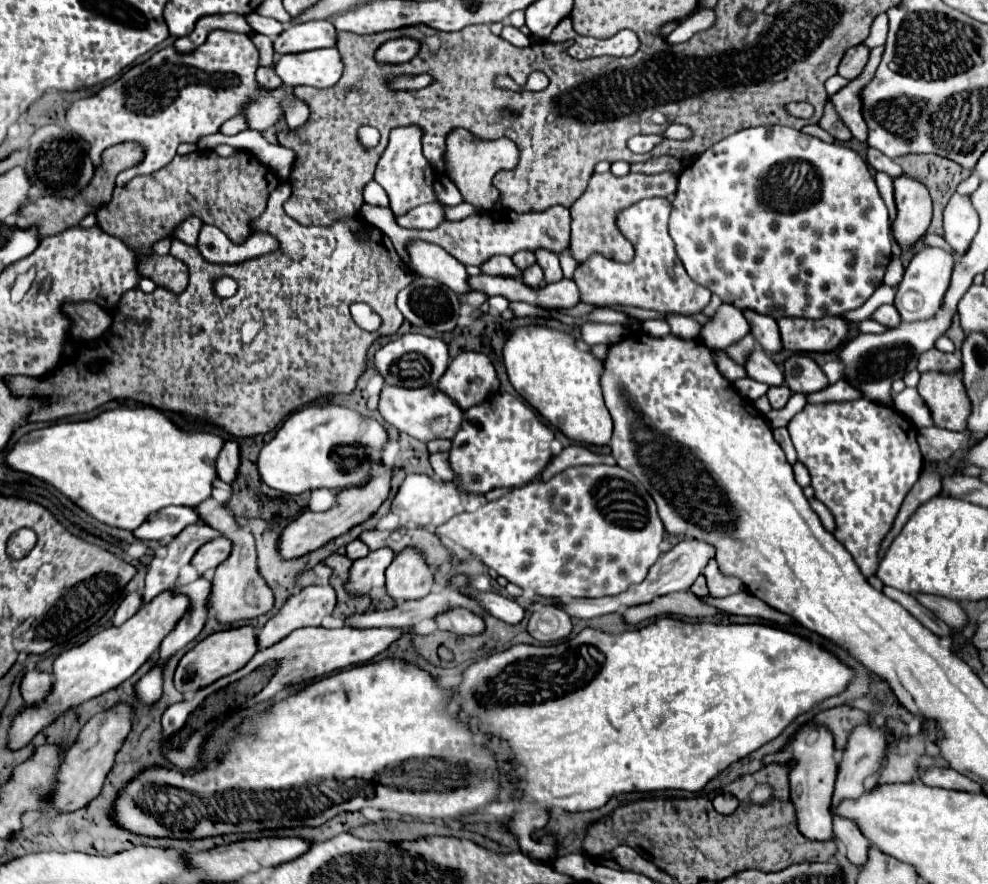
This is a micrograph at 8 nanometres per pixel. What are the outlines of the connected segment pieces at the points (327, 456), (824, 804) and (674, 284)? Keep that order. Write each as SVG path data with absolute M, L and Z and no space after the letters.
M305 406L291 414L275 438L267 442L257 456L257 470L261 480L285 494L303 494L317 488L351 488L363 486L371 472L379 466L379 452L387 442L385 428L357 412L335 406Z
M807 722L797 732L795 738L791 738L787 750L781 750L777 754L765 756L763 764L781 764L787 766L791 760L795 760L795 766L789 770L789 788L791 788L791 802L795 806L797 814L797 828L807 840L835 840L833 834L833 820L829 814L835 776L837 776L837 762L833 758L833 734L823 724Z
M647 198L637 202L635 206L629 206L617 216L617 226L625 234L629 242L633 242L637 254L629 264L613 262L603 256L591 256L587 262L577 266L573 280L579 288L579 298L585 304L593 306L609 306L609 304L621 304L621 306L633 306L643 310L655 310L663 314L683 314L691 316L701 312L709 304L709 290L697 286L685 268L681 266L681 260L677 258L677 252L673 250L673 240L667 232L669 222L669 206L671 202L667 198Z

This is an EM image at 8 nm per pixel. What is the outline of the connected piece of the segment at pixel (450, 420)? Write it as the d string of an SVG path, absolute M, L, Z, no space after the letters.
M385 386L381 390L377 410L387 424L395 426L399 432L405 432L421 442L429 442L435 438L451 440L453 432L457 432L457 426L461 426L463 414L463 410L451 398L441 394L435 386L421 390L401 390L397 386Z

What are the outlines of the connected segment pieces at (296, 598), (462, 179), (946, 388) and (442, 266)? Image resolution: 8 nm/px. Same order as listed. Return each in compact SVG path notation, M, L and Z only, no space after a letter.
M325 584L325 586L305 586L301 588L297 594L291 594L285 604L279 608L279 612L259 630L259 648L269 648L273 646L273 642L279 642L281 638L289 636L293 630L297 628L305 628L305 626L321 626L321 620L331 614L335 608L335 590L333 586Z
M459 128L459 130L453 130L446 138L445 161L445 174L459 188L463 200L473 204L477 208L477 212L483 212L483 210L493 210L497 204L497 198L499 198L491 184L493 176L501 170L513 170L519 162L519 150L517 150L515 142L511 142L507 138L481 142L477 138L471 138L471 134L467 130Z
M921 374L917 392L927 404L937 428L963 432L971 402L961 382L961 374Z
M421 240L411 242L407 250L409 250L413 272L435 278L437 282L447 284L457 294L471 292L471 286L467 282L469 274L465 266L461 266L461 262L457 262L453 256L445 254L445 250Z

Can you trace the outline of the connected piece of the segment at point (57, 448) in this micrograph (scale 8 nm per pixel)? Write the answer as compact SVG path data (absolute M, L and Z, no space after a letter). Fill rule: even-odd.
M115 408L101 412L93 420L81 422L57 422L53 426L33 430L17 440L7 452L5 466L17 472L35 476L47 482L57 492L67 496L77 508L91 518L123 530L135 530L145 522L151 512L165 506L197 506L211 496L211 482L217 478L215 458L223 446L223 440L205 432L183 432L157 408Z

